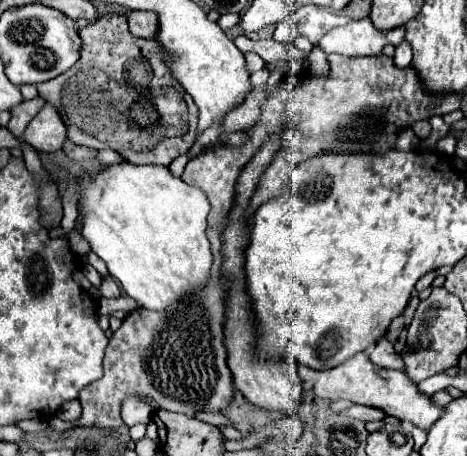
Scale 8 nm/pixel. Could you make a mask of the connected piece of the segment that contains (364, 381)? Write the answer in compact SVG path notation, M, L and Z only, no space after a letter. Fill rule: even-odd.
M359 353L351 357L349 361L327 369L327 371L315 371L305 365L297 365L299 375L303 381L313 381L313 393L321 399L327 401L337 401L337 399L349 399L359 405L369 405L369 407L379 407L387 411L387 415L399 417L401 421L411 421L413 425L421 429L429 429L441 415L441 407L433 405L429 401L429 395L423 395L417 391L417 385L403 373L395 369L385 369L375 363L371 363L367 353Z

